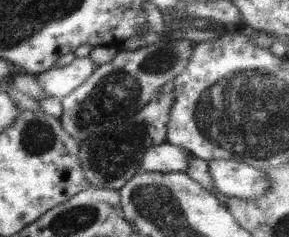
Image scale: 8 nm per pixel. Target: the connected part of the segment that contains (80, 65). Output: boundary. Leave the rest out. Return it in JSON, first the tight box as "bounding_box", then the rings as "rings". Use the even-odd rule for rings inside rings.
{"bounding_box":[36,56,98,100],"rings":[[[89,56],[76,57],[70,64],[61,68],[54,66],[36,77],[38,77],[38,83],[48,91],[49,95],[62,100],[78,88],[88,76],[92,76],[98,67],[98,64]]]}

